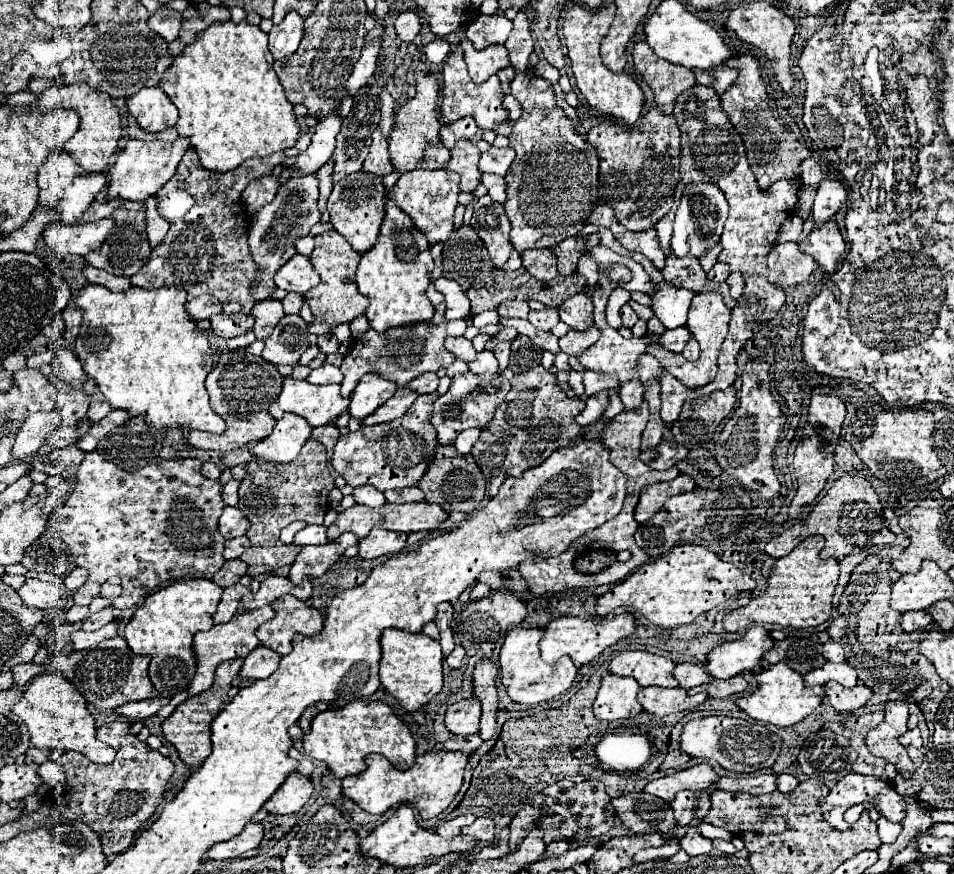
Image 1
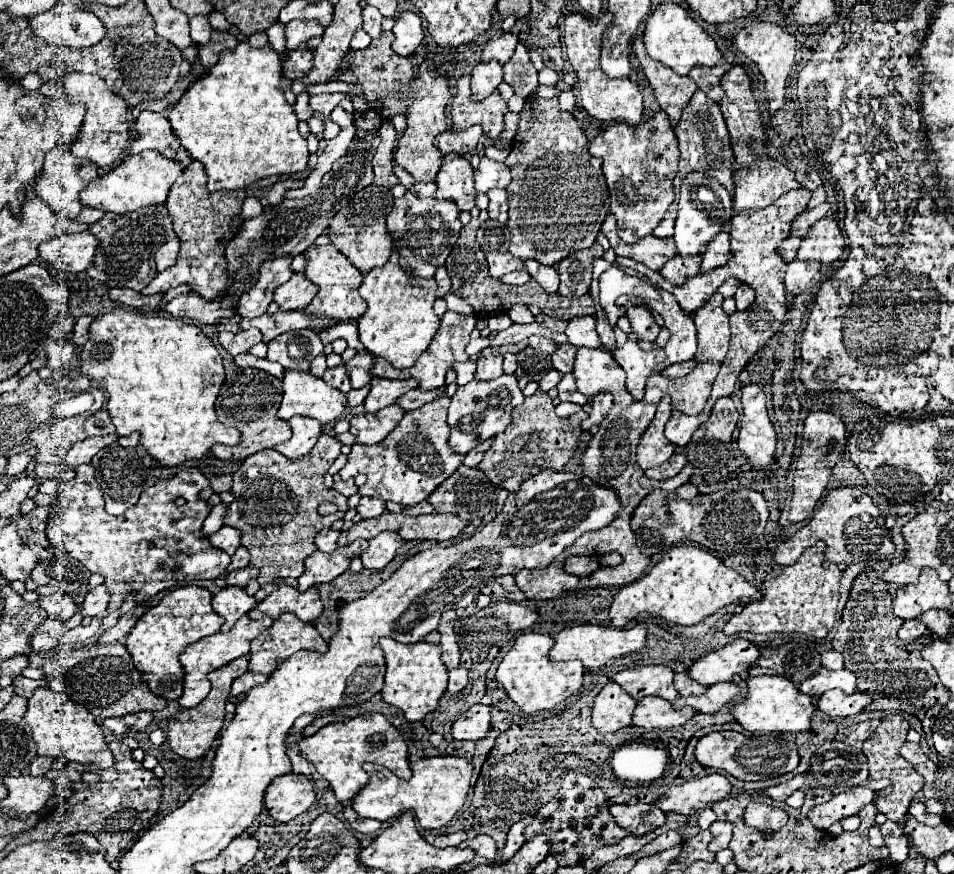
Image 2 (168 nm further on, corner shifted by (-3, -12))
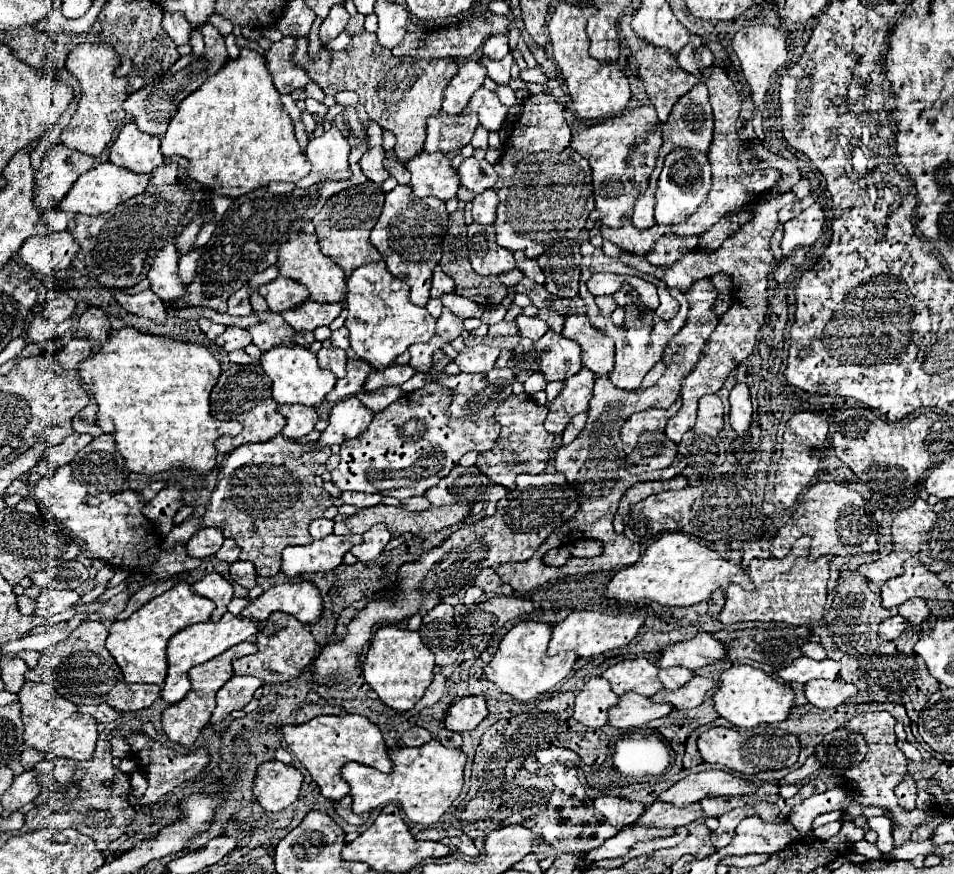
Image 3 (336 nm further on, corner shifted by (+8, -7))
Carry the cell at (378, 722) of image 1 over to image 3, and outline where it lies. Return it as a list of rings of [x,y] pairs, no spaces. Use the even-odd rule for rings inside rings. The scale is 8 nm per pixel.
[[[322,715],[302,725],[284,725],[282,735],[290,751],[318,783],[320,793],[330,801],[340,801],[348,793],[348,785],[342,777],[342,767],[348,761],[360,761],[382,773],[392,773],[394,769],[382,739],[382,731],[364,715]]]

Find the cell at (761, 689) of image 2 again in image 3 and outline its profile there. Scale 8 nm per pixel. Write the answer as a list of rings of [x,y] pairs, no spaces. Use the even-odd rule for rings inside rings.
[[[738,665],[730,667],[720,677],[720,687],[714,693],[714,707],[720,717],[728,719],[734,727],[756,727],[760,723],[778,723],[784,721],[794,707],[794,691],[788,683],[778,683],[768,677],[762,669],[752,665]]]

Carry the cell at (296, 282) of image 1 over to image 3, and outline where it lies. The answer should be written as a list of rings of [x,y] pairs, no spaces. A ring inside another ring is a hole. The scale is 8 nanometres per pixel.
[[[276,277],[274,281],[262,285],[258,289],[258,293],[266,299],[268,309],[274,313],[286,311],[286,309],[294,309],[296,305],[300,305],[302,301],[308,299],[308,291],[304,289],[302,283],[288,279],[288,277]]]

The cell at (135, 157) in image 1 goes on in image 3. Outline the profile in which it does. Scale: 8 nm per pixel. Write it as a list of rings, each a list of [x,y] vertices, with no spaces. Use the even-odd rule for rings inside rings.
[[[110,161],[100,163],[98,167],[82,173],[78,177],[78,181],[72,185],[72,189],[68,191],[68,195],[62,199],[60,209],[62,211],[72,211],[72,213],[86,213],[86,215],[108,213],[116,205],[128,201],[130,197],[144,193],[144,189],[148,187],[150,179],[152,179],[152,175],[148,175],[148,173],[134,173],[134,171],[128,171],[124,167],[116,167]]]

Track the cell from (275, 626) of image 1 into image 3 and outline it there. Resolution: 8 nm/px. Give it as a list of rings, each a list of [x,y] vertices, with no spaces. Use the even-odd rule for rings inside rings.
[[[272,613],[266,621],[264,627],[254,635],[254,643],[258,645],[258,651],[254,655],[246,655],[242,659],[234,661],[234,673],[236,675],[254,675],[264,681],[264,685],[274,685],[274,683],[284,683],[290,679],[296,679],[304,667],[308,667],[318,651],[318,643],[314,641],[312,633],[306,631],[306,627],[300,621],[294,621],[294,617],[286,613]]]

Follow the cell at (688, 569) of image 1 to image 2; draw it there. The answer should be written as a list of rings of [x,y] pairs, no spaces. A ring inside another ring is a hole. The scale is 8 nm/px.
[[[673,546],[645,576],[619,590],[609,610],[613,626],[621,628],[641,612],[649,612],[681,626],[693,626],[719,608],[739,602],[741,598],[759,600],[761,592],[751,586],[741,574],[727,568],[719,558],[699,546]]]

